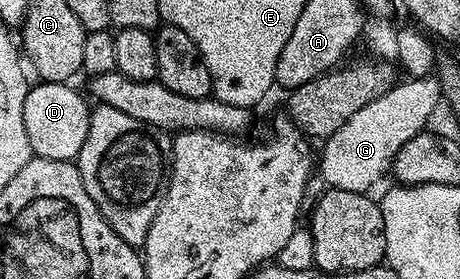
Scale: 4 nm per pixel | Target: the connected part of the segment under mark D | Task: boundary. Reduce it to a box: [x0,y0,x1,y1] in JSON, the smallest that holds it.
[25,81,92,162]

